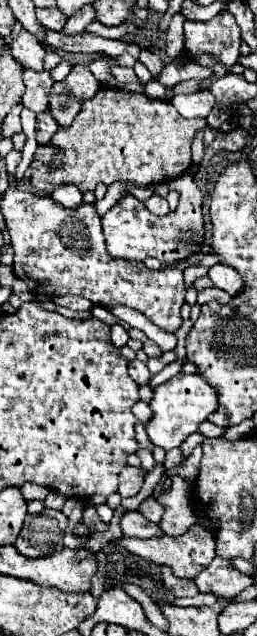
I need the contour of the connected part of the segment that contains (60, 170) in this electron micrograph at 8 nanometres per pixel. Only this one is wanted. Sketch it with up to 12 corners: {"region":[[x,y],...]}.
{"region":[[101,87],[31,159],[31,185],[151,187],[205,119]]}

